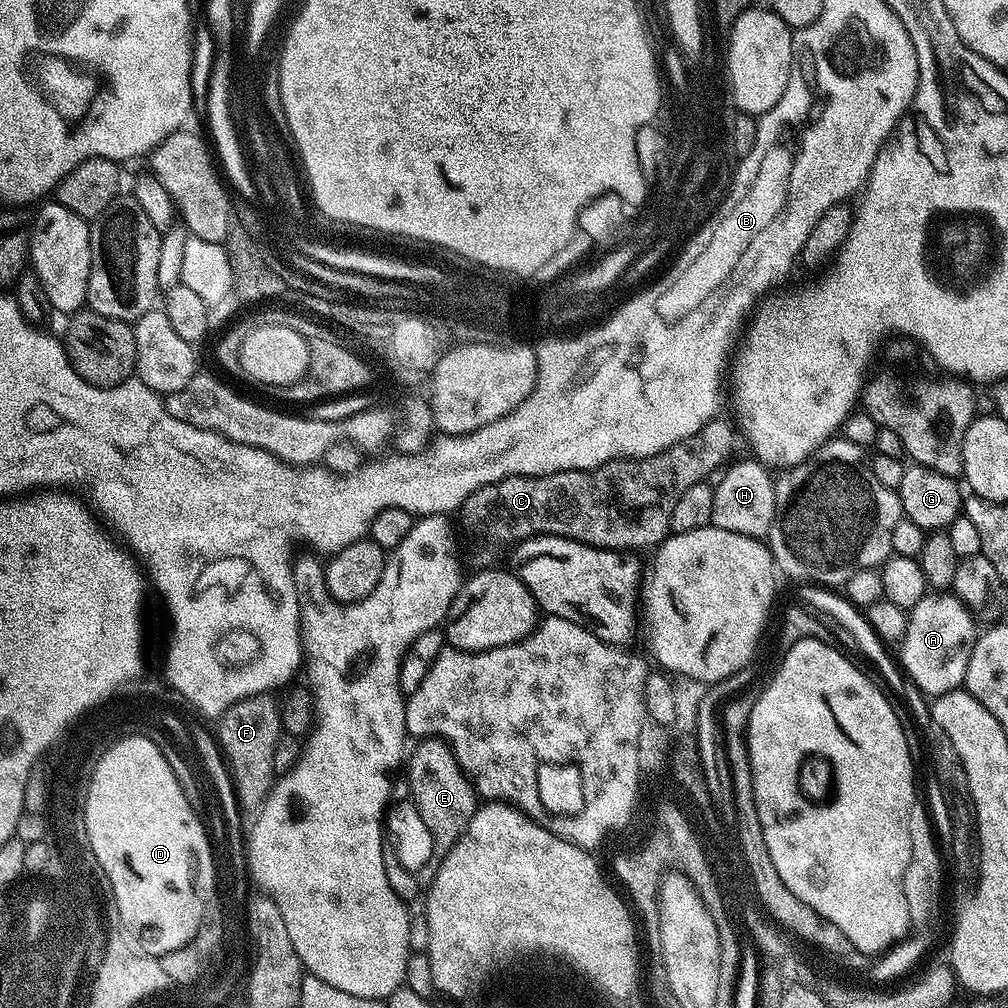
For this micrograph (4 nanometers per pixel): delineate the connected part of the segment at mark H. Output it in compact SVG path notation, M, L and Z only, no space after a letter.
M755 458L747 459L740 460L737 464L730 465L731 463L729 463L723 469L723 472L725 471L724 477L718 482L715 481L712 489L714 514L712 515L711 527L734 530L734 534L764 538L767 537L774 522L778 488L774 483L773 473L765 465Z

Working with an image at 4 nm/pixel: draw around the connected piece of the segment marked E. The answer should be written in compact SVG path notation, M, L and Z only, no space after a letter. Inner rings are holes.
M424 738L419 741L420 744L416 749L411 749L410 755L406 760L406 768L408 764L408 788L412 793L410 793L410 799L414 806L417 807L418 813L422 816L422 821L426 822L427 829L430 830L430 835L433 838L433 846L437 853L443 854L449 852L452 847L460 841L460 837L464 835L468 830L468 823L470 822L470 818L473 814L476 813L476 809L478 807L478 793L472 783L471 780L468 779L468 775L464 773L464 769L460 767L460 763L458 762L458 758L452 752L452 745L448 743L446 740L442 740L439 738Z

